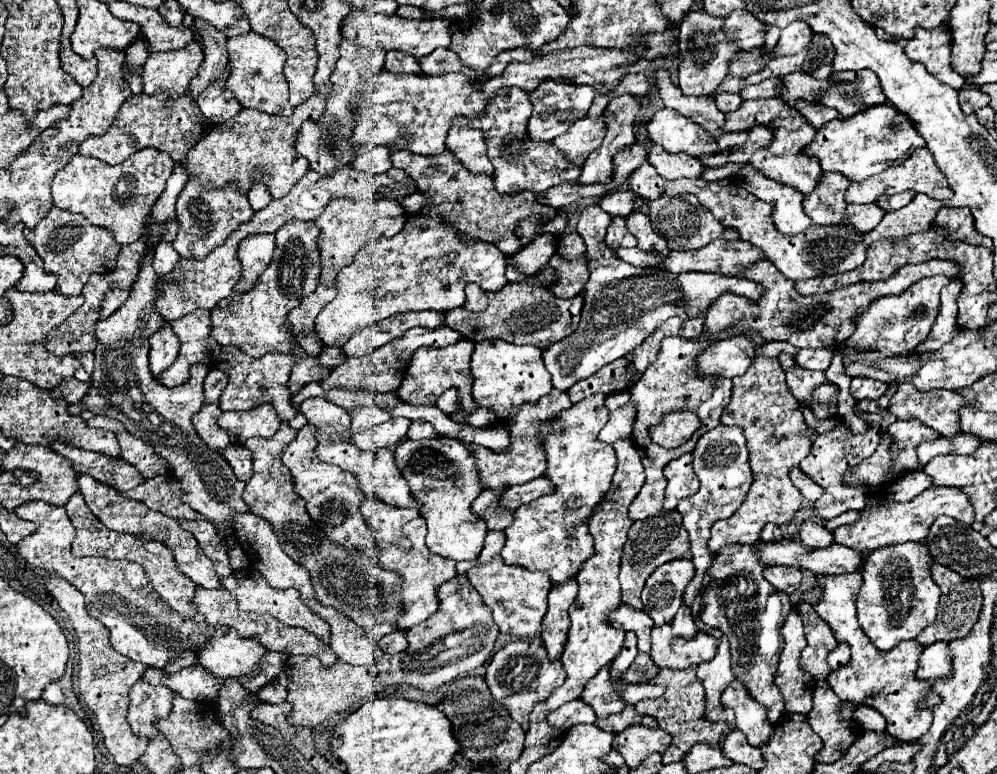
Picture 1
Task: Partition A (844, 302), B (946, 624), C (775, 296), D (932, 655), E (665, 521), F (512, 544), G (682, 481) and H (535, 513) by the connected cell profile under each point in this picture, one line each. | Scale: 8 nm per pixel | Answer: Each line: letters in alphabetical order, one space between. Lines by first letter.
A C
B
D
E
F H
G

